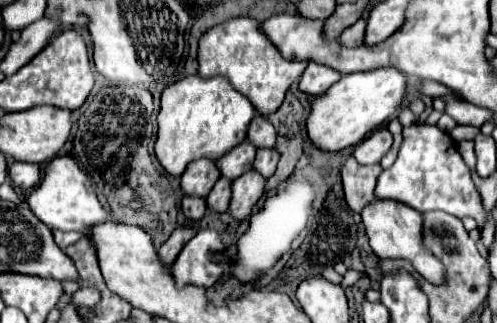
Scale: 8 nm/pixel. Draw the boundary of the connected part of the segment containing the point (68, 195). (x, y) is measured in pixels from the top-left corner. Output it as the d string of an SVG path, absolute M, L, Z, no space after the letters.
M55 157L47 165L41 185L29 195L27 203L29 203L31 211L49 229L57 229L57 231L79 231L83 235L89 235L91 229L99 223L105 223L105 221L119 223L109 211L103 209L103 205L99 203L99 199L93 191L89 177L79 169L79 165L73 157Z

